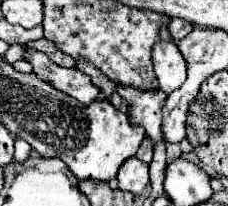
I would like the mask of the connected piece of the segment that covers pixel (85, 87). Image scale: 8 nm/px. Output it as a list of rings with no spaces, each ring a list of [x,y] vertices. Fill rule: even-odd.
[[[25,48],[25,56],[23,60],[31,62],[33,72],[45,80],[47,84],[53,84],[57,90],[77,98],[81,104],[91,104],[93,100],[99,98],[99,88],[95,88],[89,80],[89,76],[85,76],[83,72],[79,72],[77,68],[63,68],[57,66],[55,62],[49,60],[49,56],[45,56],[43,52],[37,52],[33,48]]]

